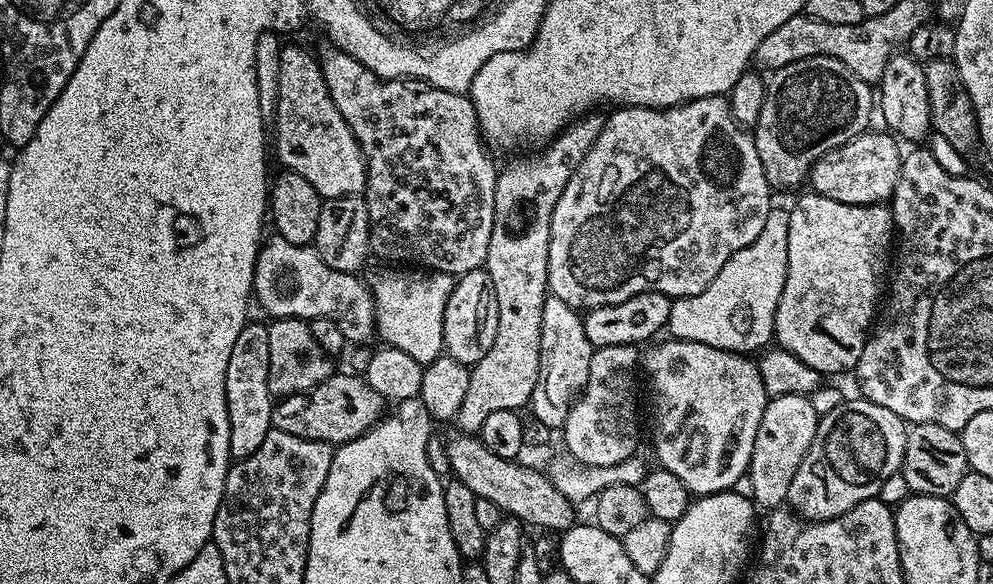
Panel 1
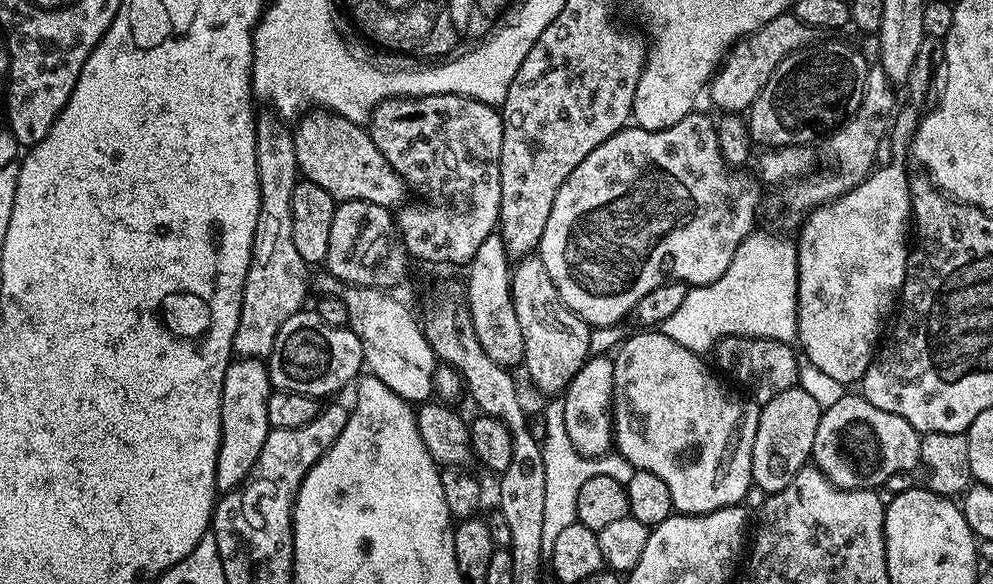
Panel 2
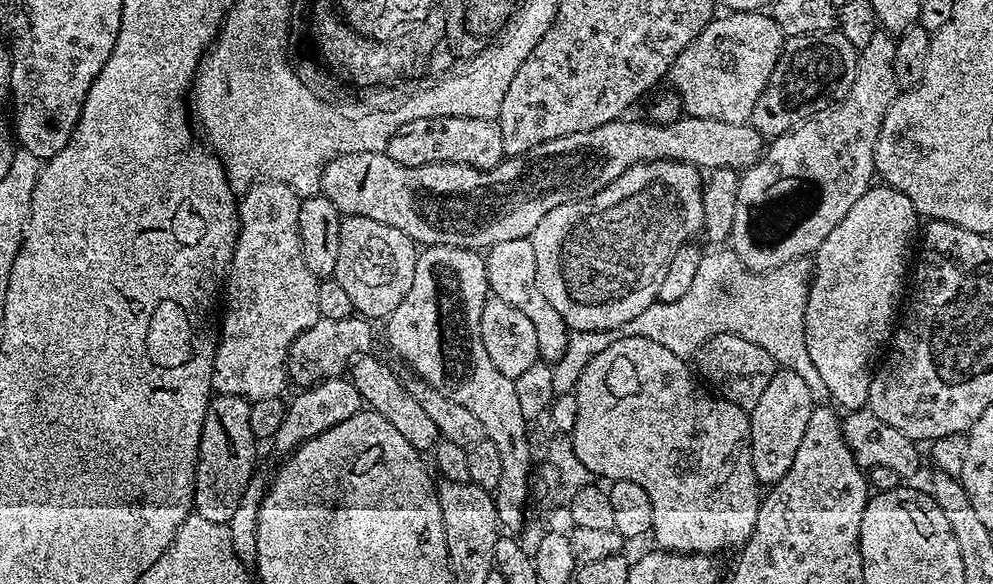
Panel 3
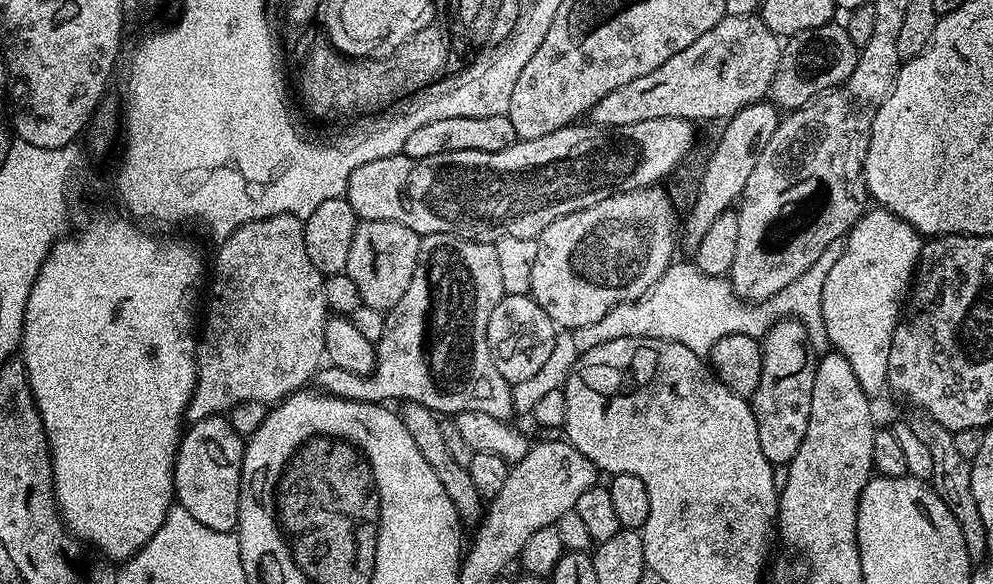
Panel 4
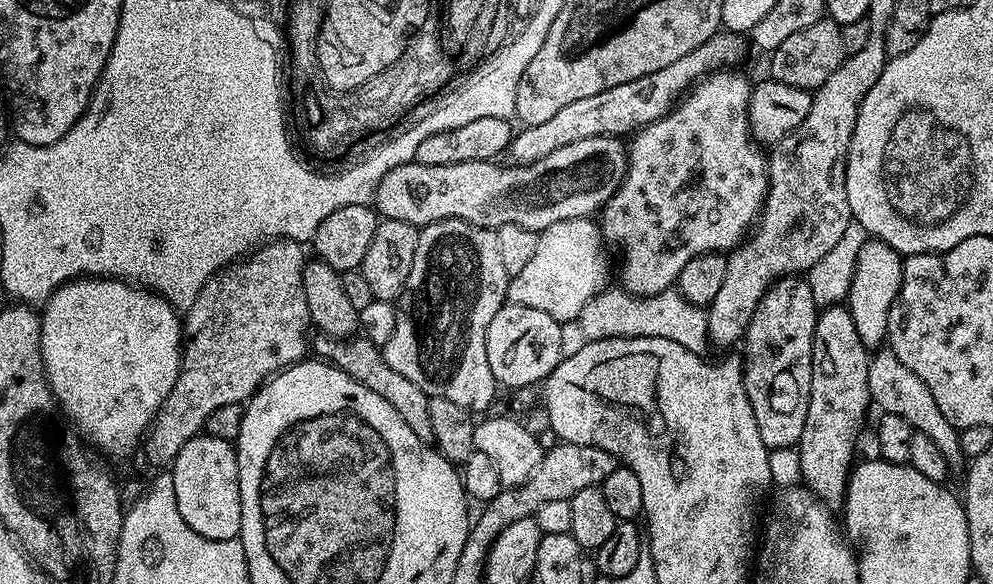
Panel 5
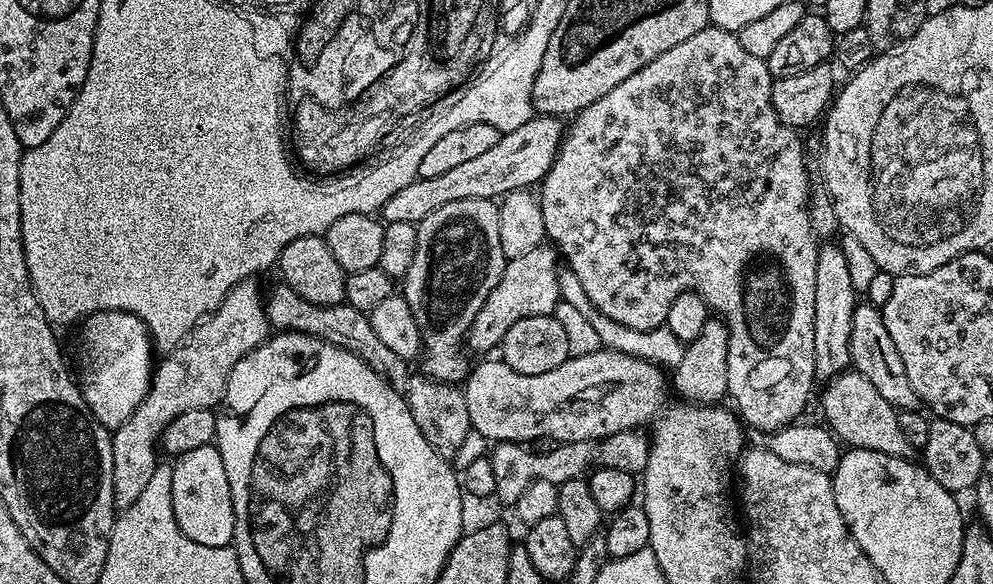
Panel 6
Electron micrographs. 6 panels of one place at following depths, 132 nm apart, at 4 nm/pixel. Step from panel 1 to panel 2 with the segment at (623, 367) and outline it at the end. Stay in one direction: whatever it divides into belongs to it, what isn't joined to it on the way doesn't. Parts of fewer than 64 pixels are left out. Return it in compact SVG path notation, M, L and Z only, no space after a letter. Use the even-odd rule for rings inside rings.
M604 354L589 355L578 374L569 382L562 393L564 401L564 417L566 418L566 434L570 434L570 442L583 456L606 456L614 444L612 426L612 391L614 390L614 366L612 360Z

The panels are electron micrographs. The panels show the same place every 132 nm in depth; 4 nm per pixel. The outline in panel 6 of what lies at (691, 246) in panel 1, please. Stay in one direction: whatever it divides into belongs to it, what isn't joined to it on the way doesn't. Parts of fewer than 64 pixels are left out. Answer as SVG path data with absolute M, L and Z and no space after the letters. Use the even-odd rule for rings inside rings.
M541 246L530 250L530 254L522 254L522 258L514 258L505 263L502 278L498 278L498 286L490 290L486 302L482 302L482 310L478 310L468 331L466 344L473 353L488 354L491 348L492 351L499 349L506 330L510 330L510 326L522 318L553 315L556 304L561 301L556 259L558 253L555 247Z

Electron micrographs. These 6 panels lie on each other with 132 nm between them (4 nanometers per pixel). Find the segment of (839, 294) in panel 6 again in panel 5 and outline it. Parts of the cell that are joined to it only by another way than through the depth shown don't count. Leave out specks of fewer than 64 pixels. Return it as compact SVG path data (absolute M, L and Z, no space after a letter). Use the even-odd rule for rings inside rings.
M833 306L823 309L817 315L814 326L814 342L812 343L812 385L810 386L810 402L806 414L806 426L802 426L802 438L798 445L803 487L812 492L830 510L843 505L844 491L848 488L848 474L854 467L852 455L856 452L856 439L860 436L860 419L870 408L868 395L868 362L870 349L858 338L858 326L854 326L854 318L847 307Z

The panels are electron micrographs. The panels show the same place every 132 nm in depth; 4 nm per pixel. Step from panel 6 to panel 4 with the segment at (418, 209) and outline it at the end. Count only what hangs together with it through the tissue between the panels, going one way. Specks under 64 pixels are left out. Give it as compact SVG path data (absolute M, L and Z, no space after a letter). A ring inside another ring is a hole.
M724 15L698 42L690 42L686 50L678 50L674 58L662 62L658 70L650 70L650 74L642 74L642 78L634 78L634 82L626 82L626 86L618 86L618 90L610 90L602 102L593 106L590 120L602 126L630 126L630 122L650 122L650 118L682 118L693 122L700 120L720 120L727 122L738 110L751 104L759 104L768 96L768 87L774 78L774 70L778 70L781 37L772 33L762 22L759 15L729 16Z

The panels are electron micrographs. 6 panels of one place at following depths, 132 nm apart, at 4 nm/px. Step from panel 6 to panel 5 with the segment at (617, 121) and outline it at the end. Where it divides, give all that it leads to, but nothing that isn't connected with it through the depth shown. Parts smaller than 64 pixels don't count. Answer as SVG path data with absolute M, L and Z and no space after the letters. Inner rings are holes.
M721 70L711 73L699 80L688 89L686 95L677 103L671 112L658 118L653 124L647 124L631 137L627 145L628 173L620 188L604 203L598 216L598 223L604 233L605 241L609 245L620 247L620 256L624 261L618 264L618 280L625 292L633 296L653 296L659 292L669 291L675 285L676 279L682 274L682 266L696 256L704 256L707 252L727 253L737 247L745 239L746 233L755 225L761 210L764 208L764 199L768 193L768 156L752 134L752 127L748 121L748 103L752 93L753 81L747 80L740 70ZM785 278L769 287L744 332L744 389L754 410L754 422L758 422L758 434L762 434L762 442L769 450L796 448L802 438L810 402L812 343L817 315L818 306L807 279Z

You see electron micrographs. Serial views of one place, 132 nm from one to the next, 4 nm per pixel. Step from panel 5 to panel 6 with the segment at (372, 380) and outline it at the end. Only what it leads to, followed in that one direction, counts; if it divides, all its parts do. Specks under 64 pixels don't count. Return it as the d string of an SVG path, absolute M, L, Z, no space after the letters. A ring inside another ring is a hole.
M277 282L269 292L267 289L264 296L264 313L269 325L276 332L297 332L330 342L334 346L362 358L362 362L366 362L366 366L370 366L370 370L374 370L374 374L381 376L390 387L402 390L408 385L409 361L403 360L398 354L394 354L394 350L388 349L378 339L378 334L374 334L374 326L370 326L370 318L367 312L354 310L354 306L346 303L315 305L296 294L287 284Z

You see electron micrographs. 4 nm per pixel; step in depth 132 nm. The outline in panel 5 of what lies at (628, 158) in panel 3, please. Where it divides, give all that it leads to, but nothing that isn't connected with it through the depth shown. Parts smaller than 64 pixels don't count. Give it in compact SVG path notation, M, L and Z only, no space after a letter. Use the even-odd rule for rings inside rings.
M599 136L598 138L582 138L582 142L570 142L570 146L562 146L558 150L552 151L551 154L546 154L546 158L538 158L538 162L530 162L529 164L500 163L504 162L483 160L482 162L460 162L450 166L422 166L413 162L396 166L394 170L390 170L386 174L386 178L382 178L382 182L378 186L374 201L375 211L385 220L397 220L398 222L406 222L407 224L415 224L417 226L433 224L439 220L465 220L479 228L495 230L507 224L514 224L523 228L529 228L531 232L540 232L554 222L562 222L563 220L578 218L579 216L591 217L593 214L599 213L603 209L604 203L620 188L620 183L624 181L624 176L628 173L628 150L623 139L614 136Z

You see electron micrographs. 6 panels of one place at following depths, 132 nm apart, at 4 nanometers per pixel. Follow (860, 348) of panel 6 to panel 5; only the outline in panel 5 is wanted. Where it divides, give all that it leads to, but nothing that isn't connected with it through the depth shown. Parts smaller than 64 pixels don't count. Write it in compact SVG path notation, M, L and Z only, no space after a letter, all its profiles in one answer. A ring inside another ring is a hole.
M876 350L871 353L868 362L868 395L880 407L881 413L889 412L898 414L898 418L906 418L910 422L913 430L926 434L938 450L942 450L942 458L946 458L949 469L963 469L966 464L966 457L962 450L960 433L946 414L938 407L938 402L934 402L934 394L930 394L930 389L926 387L926 382L914 374L914 370L906 370L902 362L890 350Z

